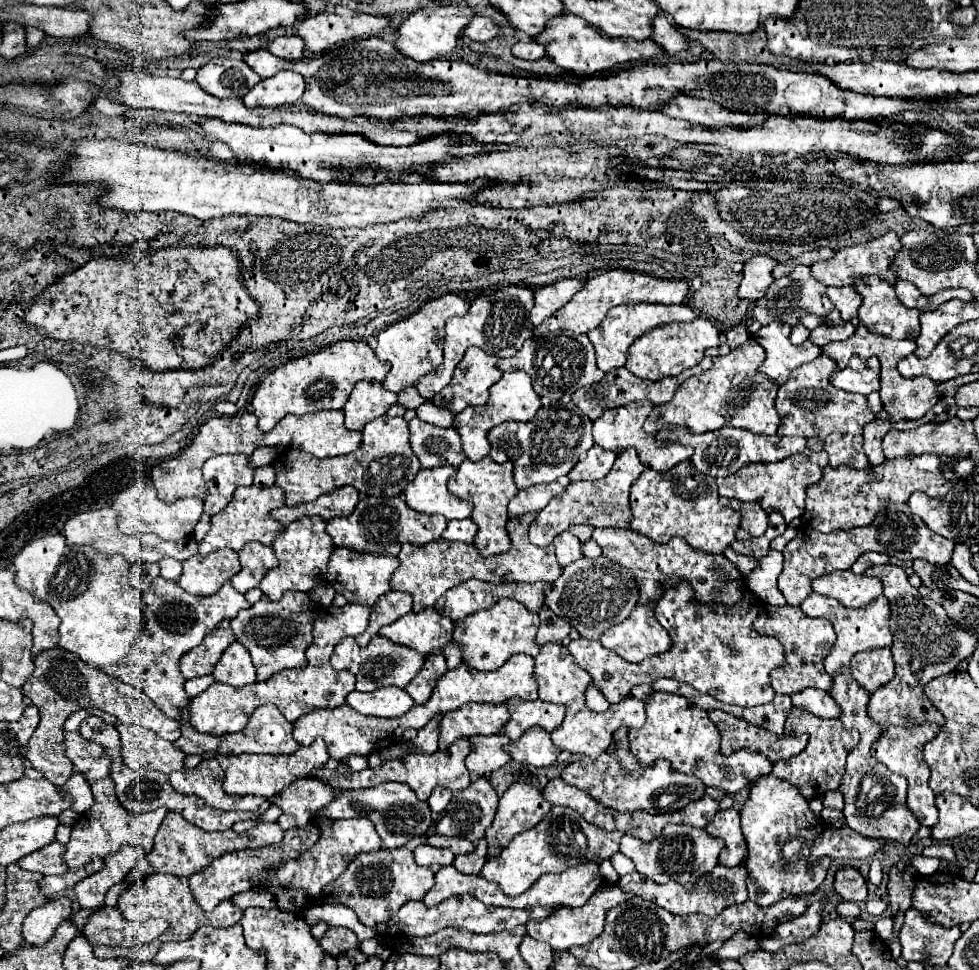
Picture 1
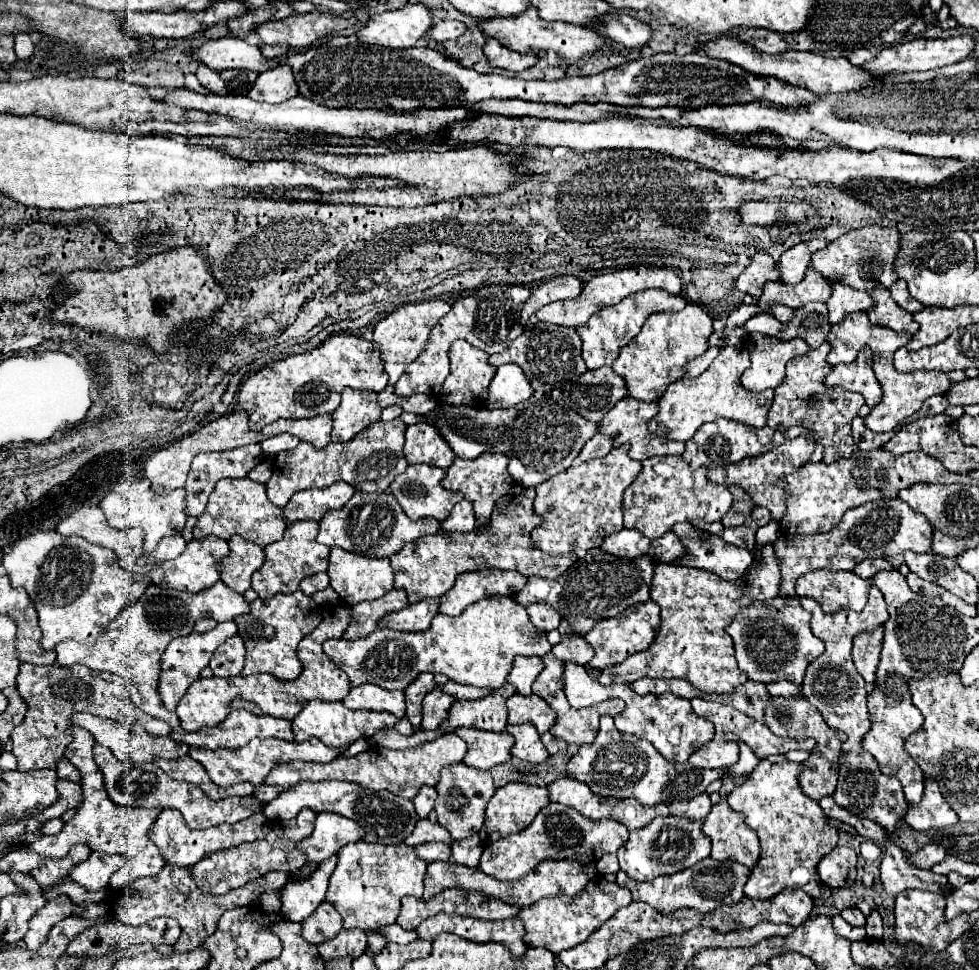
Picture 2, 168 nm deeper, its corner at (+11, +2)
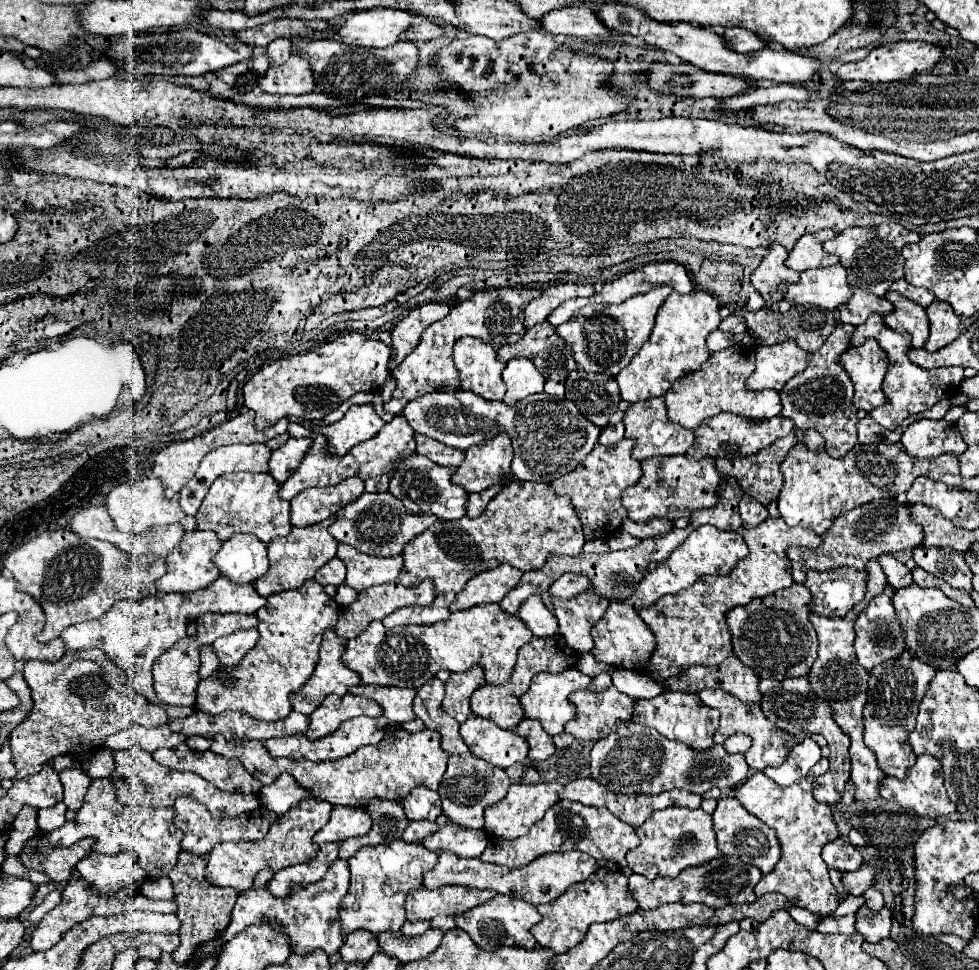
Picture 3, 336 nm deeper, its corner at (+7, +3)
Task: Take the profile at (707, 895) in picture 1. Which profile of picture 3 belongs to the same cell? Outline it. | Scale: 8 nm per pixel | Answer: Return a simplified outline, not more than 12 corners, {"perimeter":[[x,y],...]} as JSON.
{"perimeter":[[719,856],[677,878],[631,874],[639,908],[753,902],[759,868]]}

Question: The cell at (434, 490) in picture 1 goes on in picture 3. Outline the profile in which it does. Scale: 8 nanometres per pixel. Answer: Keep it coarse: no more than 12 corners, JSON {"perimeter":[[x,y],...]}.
{"perimeter":[[411,454],[389,492],[409,514],[465,516],[469,492],[453,466]]}

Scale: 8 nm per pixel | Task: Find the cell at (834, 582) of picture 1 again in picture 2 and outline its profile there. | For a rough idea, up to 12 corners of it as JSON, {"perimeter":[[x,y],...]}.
{"perimeter":[[817,569],[797,579],[797,595],[825,613],[861,611],[871,581]]}

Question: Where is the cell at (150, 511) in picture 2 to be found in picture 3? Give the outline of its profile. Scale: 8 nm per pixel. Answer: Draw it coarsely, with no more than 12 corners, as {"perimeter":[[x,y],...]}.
{"perimeter":[[157,478],[119,484],[107,496],[115,526],[145,534],[181,522]]}

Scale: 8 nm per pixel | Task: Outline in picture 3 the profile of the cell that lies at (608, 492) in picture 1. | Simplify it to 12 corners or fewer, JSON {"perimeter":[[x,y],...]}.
{"perimeter":[[633,440],[597,448],[551,484],[571,498],[585,540],[609,540],[641,478]]}

